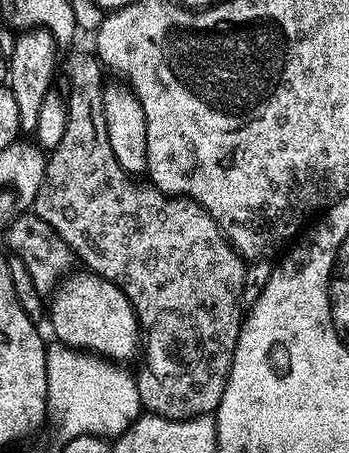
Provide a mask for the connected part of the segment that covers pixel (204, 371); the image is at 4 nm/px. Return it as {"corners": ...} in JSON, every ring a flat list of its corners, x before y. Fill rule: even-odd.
{"corners":[[75,52,67,60,67,80,71,83,71,93,67,96,67,121,63,124,63,133,59,136,59,145,49,152,46,161,44,178,40,184,40,190,36,194,33,205,34,215,41,217,61,238,71,247,72,252,80,261,84,260,86,267,96,276,105,278,119,287,131,300,135,308,135,317,139,319,141,329,141,344,147,348,147,365,137,372,139,386,139,403,148,413,165,416,170,420,187,420,190,416,205,416,214,413,221,402,221,394,225,394,225,386,229,378,229,370,233,362,233,354,239,337,239,326,245,316,243,299,241,298,241,286,245,282,245,261,238,252,232,248,229,241,213,222,213,218,196,203,195,200,180,198,178,196,166,196,154,186,148,186,143,182,134,182,121,166,117,166,117,158,113,158,113,149,109,146,109,134,105,130,105,114,103,113,103,89,104,81,99,81,95,76,87,76,87,68,96,67,97,60,94,55,86,56,83,52]]}

